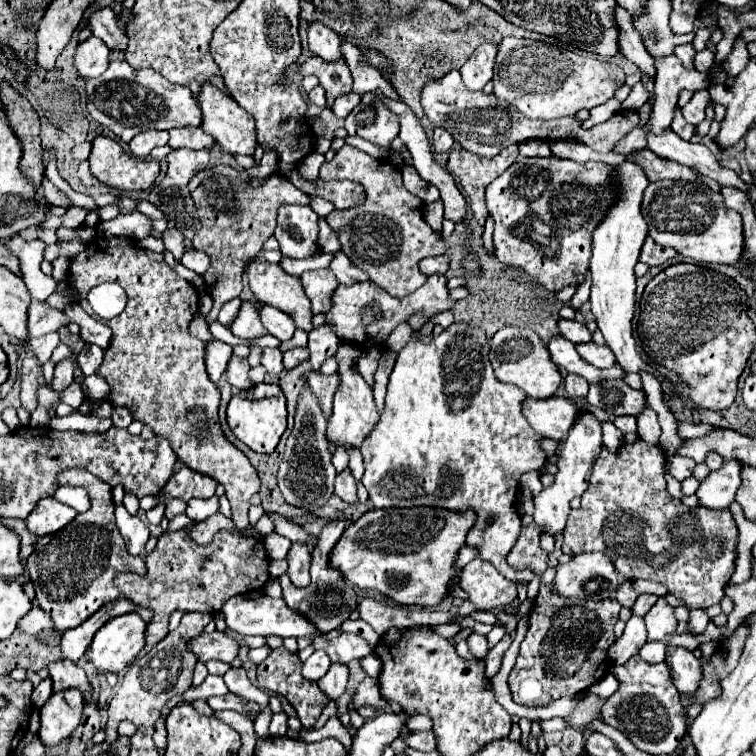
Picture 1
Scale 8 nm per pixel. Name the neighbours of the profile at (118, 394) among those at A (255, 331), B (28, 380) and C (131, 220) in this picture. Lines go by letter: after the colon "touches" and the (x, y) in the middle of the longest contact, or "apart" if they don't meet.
A: apart
B: apart
C: touches (118, 235)

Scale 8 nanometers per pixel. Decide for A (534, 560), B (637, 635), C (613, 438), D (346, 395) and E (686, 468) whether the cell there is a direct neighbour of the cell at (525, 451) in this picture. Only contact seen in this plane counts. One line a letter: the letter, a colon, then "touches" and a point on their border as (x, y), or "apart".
A: touches (512, 549)
B: apart
C: apart
D: touches (369, 432)
E: apart

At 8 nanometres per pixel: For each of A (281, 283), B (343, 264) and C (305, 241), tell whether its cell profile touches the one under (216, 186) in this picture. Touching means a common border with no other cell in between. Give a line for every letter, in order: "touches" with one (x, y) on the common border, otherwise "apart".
A: touches (251, 260)
B: apart
C: touches (279, 208)

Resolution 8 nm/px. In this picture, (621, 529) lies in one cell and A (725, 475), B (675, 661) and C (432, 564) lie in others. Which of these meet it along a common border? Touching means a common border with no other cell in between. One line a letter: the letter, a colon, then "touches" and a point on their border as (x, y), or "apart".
A: touches (713, 508)
B: apart
C: apart

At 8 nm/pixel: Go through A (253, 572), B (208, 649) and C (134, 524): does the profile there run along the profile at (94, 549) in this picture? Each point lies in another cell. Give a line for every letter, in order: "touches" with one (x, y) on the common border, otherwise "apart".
A: touches (129, 571)
B: apart
C: touches (121, 535)

